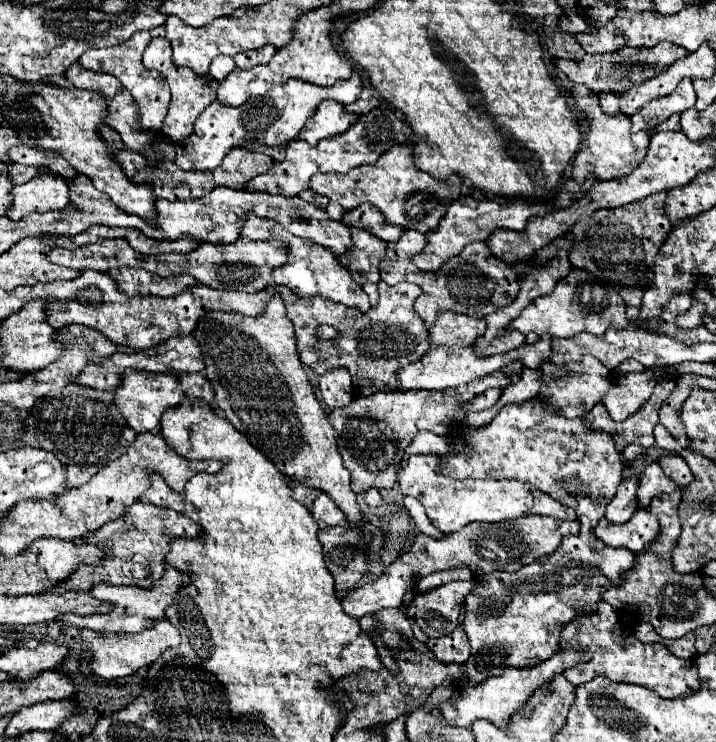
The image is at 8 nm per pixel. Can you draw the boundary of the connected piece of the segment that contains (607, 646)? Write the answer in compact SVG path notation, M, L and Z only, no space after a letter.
M600 601L596 611L592 611L590 615L578 615L572 619L572 623L566 623L562 627L560 641L558 641L560 651L590 653L590 661L564 671L564 677L570 683L580 685L596 675L602 675L612 681L642 685L664 699L676 699L700 689L700 679L694 661L676 659L676 655L672 655L662 643L638 641L630 631L622 629L622 623L616 621L616 617L618 617L616 609L606 601Z

